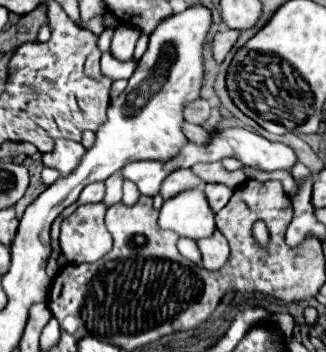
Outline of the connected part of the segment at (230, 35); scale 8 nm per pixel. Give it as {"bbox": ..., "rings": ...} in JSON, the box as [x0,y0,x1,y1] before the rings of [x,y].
{"bbox":[210,28,240,62],"rings":[[[220,28],[218,34],[212,38],[210,48],[212,48],[212,56],[216,62],[222,62],[226,58],[226,54],[230,52],[230,48],[234,46],[236,38],[240,36],[238,30],[230,30],[230,28]]]}

